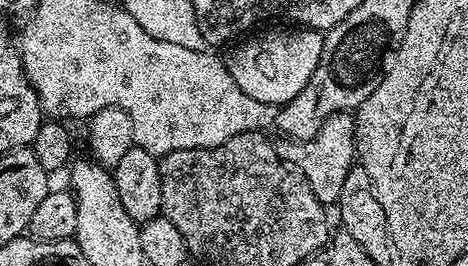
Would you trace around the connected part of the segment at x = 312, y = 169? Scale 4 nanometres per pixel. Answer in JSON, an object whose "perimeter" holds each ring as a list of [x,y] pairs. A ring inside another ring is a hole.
{"perimeter":[[[350,111],[333,113],[321,124],[313,138],[295,141],[290,145],[292,147],[285,151],[285,158],[291,166],[299,169],[305,181],[309,181],[313,197],[324,205],[338,204],[345,177],[349,177],[349,169],[357,163],[354,114]]]}

